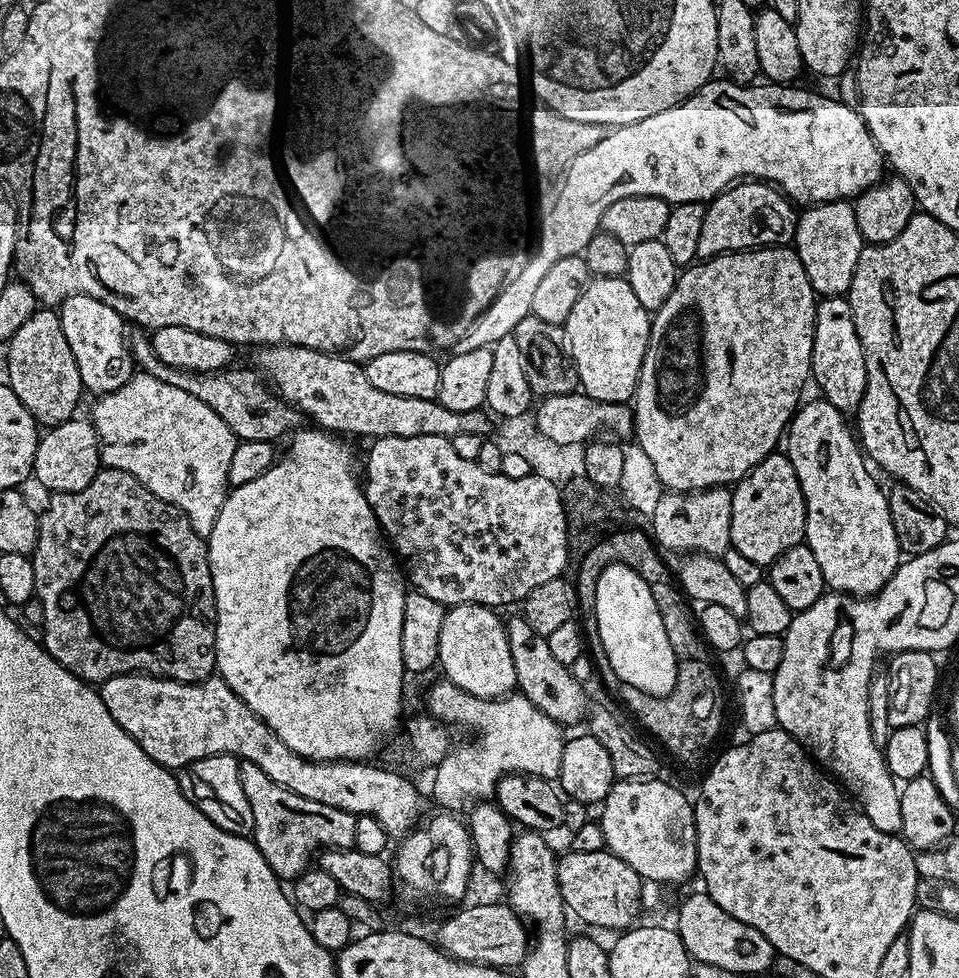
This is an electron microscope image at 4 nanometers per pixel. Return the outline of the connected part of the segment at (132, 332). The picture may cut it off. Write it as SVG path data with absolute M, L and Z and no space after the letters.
M139 326L129 327L126 339L135 367L143 375L158 378L170 386L178 386L178 390L186 390L186 394L194 394L194 398L202 398L202 402L206 402L206 406L210 406L210 410L214 410L214 414L218 414L218 418L222 418L222 422L230 426L237 441L270 440L276 442L279 441L279 436L286 435L287 437L293 430L301 427L300 409L289 404L287 400L273 391L266 383L265 377L255 367L232 366L219 372L187 372L181 368L166 366L166 362L162 362L162 358L154 354L152 337L145 329Z

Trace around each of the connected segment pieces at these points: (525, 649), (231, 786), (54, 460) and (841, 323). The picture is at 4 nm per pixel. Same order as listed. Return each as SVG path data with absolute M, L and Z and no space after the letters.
M516 614L512 621L509 619L506 627L510 642L510 658L514 658L514 674L518 692L529 699L542 714L556 720L561 726L576 724L579 720L581 723L589 707L588 700L584 697L585 685L579 684L572 677L572 669L569 665L558 662L558 658L550 654L548 637L532 629L530 622L526 622L523 614Z
M221 754L195 760L179 769L178 779L182 794L195 808L202 810L202 814L206 814L206 818L210 818L214 826L235 836L251 837L254 814L250 810L246 793L242 790L240 760L237 757Z
M73 418L64 424L53 424L48 432L39 437L36 442L36 453L32 463L32 476L42 487L45 493L77 492L86 490L96 473L101 471L100 439L91 419Z
M826 296L817 303L812 339L811 379L820 387L819 395L830 401L836 409L845 414L855 413L866 394L868 371L866 354L854 326L854 314L850 302L844 296Z

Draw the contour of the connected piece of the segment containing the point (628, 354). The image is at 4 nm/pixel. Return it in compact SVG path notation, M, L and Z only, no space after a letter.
M624 276L589 279L562 327L576 359L579 387L584 395L611 404L631 401L636 394L642 358L646 358L648 335L652 329L649 309L642 306L631 282Z

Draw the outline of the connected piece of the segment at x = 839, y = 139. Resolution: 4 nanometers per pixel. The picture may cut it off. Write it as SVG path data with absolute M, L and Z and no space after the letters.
M713 78L678 106L670 106L670 110L642 118L642 122L622 124L608 130L596 146L578 154L563 171L558 184L560 193L540 220L540 237L537 240L535 237L528 260L504 285L494 302L490 302L474 326L470 326L468 333L456 344L455 351L491 348L502 338L511 336L518 322L532 315L534 289L550 266L562 262L562 258L581 255L586 242L600 231L600 219L606 214L606 206L622 198L653 196L671 205L710 202L729 186L749 180L779 188L793 205L811 206L861 196L866 189L885 179L885 158L859 111L840 100L827 100L808 88L796 87L771 82L735 83L728 78Z

